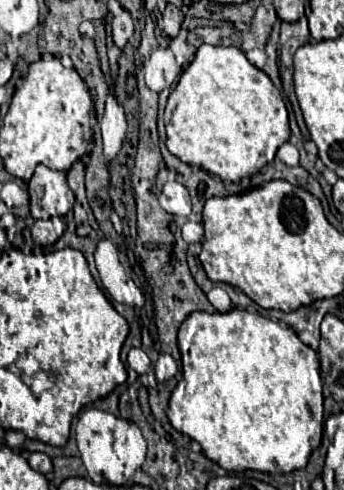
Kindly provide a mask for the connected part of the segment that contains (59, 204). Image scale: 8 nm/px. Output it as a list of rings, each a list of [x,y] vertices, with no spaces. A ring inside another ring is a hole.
[[[39,165],[29,181],[31,215],[35,219],[63,217],[75,203],[75,197],[67,185],[63,171],[53,171]]]

